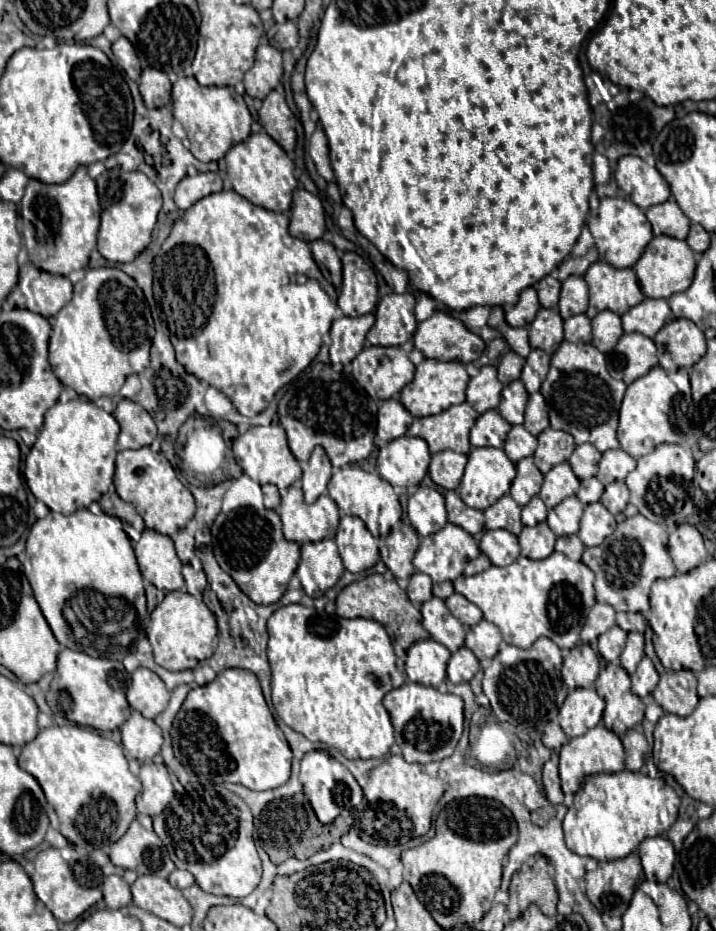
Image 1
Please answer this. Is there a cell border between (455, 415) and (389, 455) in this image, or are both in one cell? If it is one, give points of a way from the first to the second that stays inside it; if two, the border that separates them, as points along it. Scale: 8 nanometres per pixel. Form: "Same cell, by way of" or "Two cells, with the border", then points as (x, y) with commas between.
Two cells, with the border (407, 435), (415, 436), (418, 438), (422, 438), (422, 440), (425, 440), (426, 444), (429, 446), (431, 454)

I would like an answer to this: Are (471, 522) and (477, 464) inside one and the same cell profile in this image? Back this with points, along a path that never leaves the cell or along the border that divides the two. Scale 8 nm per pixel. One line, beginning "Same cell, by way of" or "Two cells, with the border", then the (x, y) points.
Two cells, with the border (457, 491), (457, 493), (460, 495), (460, 498), (462, 498), (462, 500), (468, 506), (470, 506), (470, 508), (476, 508), (476, 510), (484, 511)

